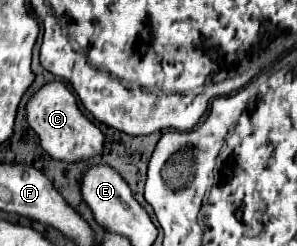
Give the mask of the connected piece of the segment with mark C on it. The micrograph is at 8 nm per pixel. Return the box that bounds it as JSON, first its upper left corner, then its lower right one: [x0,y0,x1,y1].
[26,82,104,162]

